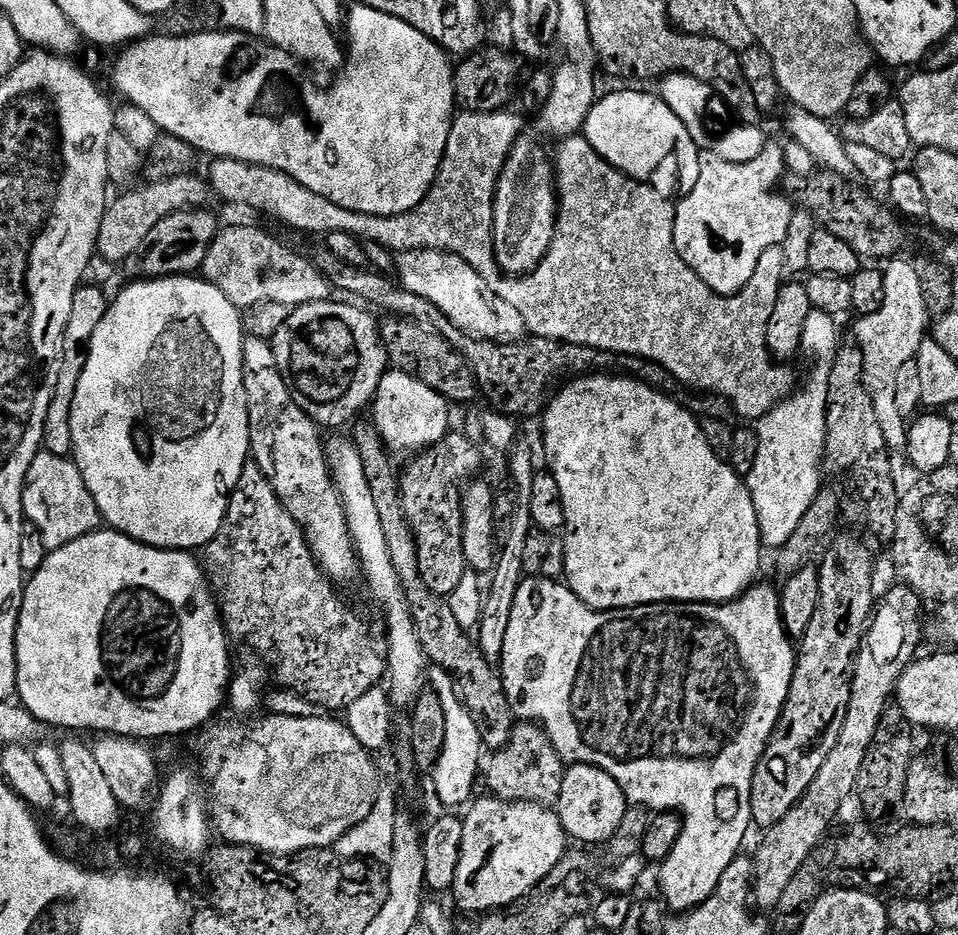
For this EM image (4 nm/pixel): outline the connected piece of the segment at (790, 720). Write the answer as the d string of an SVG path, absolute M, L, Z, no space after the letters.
M839 536L827 545L824 561L818 564L818 610L814 610L814 618L799 641L796 669L784 712L754 770L750 810L752 823L760 830L782 822L806 790L810 790L810 782L818 778L818 770L822 770L822 762L826 762L830 750L834 750L838 734L842 734L842 722L846 722L856 655L874 615L874 596L872 600L871 550L856 536Z

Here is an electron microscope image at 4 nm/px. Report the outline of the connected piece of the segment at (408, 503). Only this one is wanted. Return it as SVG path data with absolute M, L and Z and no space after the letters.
M456 430L439 444L424 449L415 457L408 469L400 476L400 493L404 499L406 518L416 535L416 553L426 586L434 594L448 597L462 582L466 565L462 554L462 530L464 529L464 494L466 485L477 475L480 468L480 452L468 436Z

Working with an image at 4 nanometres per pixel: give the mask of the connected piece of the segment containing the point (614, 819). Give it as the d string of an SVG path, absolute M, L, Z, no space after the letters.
M573 764L567 769L562 778L562 794L556 799L554 811L560 815L564 832L573 841L581 840L581 845L607 845L615 830L622 823L622 816L630 807L624 797L622 786L614 782L606 770L595 768L589 764Z

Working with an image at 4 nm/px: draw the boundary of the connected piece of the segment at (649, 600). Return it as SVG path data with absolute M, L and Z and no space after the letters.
M585 374L573 378L549 399L548 407L542 413L542 452L548 455L547 471L552 473L554 482L558 482L558 490L562 490L562 506L566 506L562 529L566 562L562 576L573 594L586 602L586 606L600 612L612 612L615 608L636 608L639 604L724 604L727 600L737 600L759 577L756 575L760 572L762 553L760 527L747 483L725 457L710 450L700 429L700 420L665 392L623 374Z

